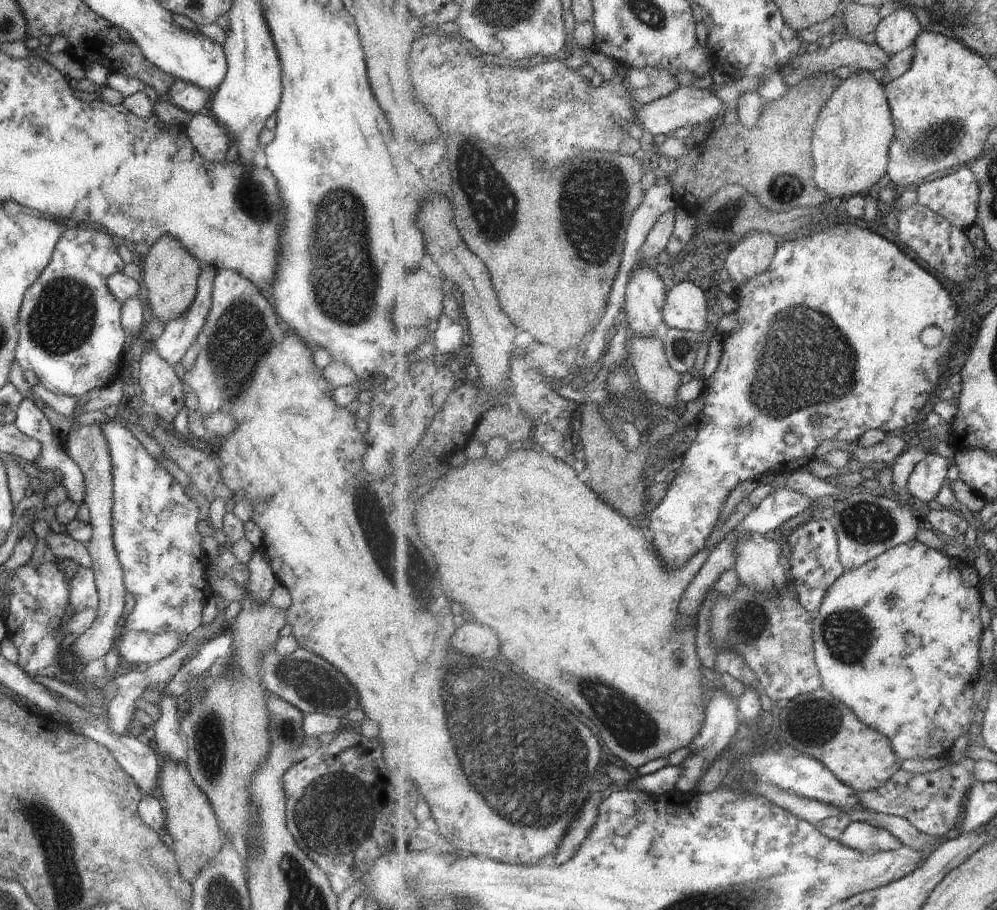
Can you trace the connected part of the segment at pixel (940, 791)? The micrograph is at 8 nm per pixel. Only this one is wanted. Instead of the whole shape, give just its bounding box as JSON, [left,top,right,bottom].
[856,757,975,839]

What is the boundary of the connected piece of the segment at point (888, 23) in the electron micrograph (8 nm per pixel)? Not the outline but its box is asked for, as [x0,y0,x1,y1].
[875,5,923,55]

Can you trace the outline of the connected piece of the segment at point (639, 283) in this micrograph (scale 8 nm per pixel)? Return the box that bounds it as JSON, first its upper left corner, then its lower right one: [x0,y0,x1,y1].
[624,265,669,337]

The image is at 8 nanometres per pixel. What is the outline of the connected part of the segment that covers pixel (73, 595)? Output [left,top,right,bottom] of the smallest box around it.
[67,566,98,613]

